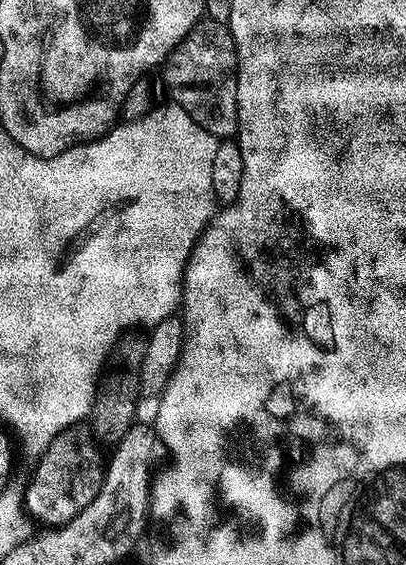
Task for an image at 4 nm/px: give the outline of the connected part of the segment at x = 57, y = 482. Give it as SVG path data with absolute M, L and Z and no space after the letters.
M76 424L62 430L38 459L39 468L27 490L26 509L29 512L31 509L41 521L48 522L48 527L58 528L76 518L85 508L89 508L91 501L103 489L105 458L99 455L95 444L97 442L91 430L86 425Z

